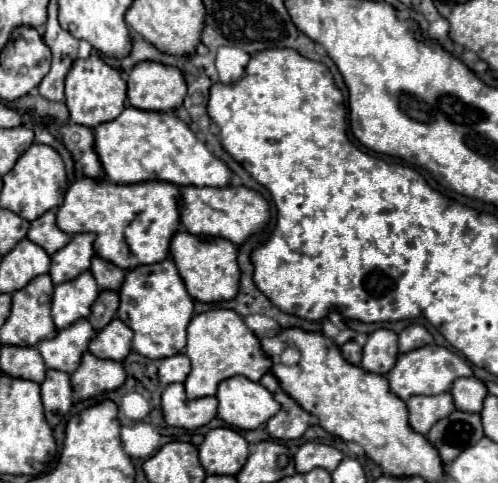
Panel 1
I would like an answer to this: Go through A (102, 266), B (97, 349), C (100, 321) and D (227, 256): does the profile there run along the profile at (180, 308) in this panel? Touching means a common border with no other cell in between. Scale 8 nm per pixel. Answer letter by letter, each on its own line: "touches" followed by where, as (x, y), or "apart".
A: touches (122, 282)
B: touches (129, 329)
C: touches (118, 304)
D: touches (182, 279)

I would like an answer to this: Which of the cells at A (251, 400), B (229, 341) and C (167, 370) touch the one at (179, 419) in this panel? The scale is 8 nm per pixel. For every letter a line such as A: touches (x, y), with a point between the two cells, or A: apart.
A: touches (217, 404)
B: touches (194, 398)
C: touches (172, 383)

